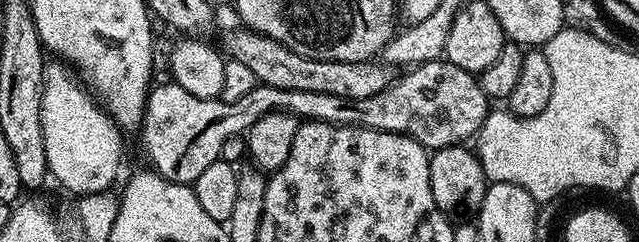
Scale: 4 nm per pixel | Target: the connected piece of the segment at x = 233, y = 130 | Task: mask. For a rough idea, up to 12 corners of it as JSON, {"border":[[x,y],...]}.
{"border":[[424,62],[378,96],[253,85],[233,102],[153,85],[138,127],[151,169],[190,184],[266,112],[405,134],[475,139],[477,75]]}

